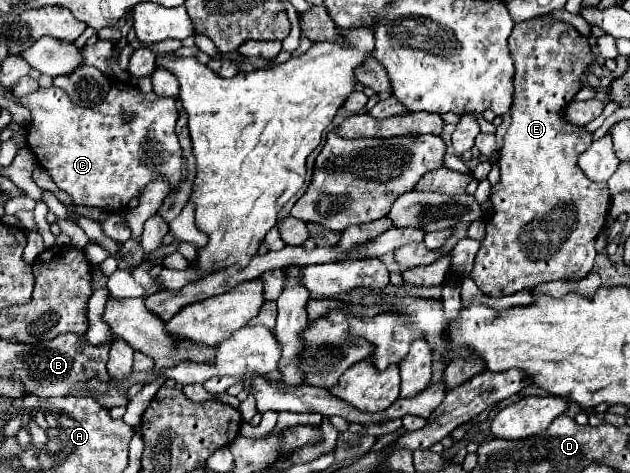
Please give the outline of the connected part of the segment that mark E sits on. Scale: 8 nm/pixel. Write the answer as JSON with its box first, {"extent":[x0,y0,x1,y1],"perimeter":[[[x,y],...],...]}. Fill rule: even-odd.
{"extent":[469,17,611,297],"perimeter":[[[537,17],[515,25],[509,37],[509,51],[515,63],[515,99],[511,107],[513,123],[505,133],[499,151],[501,179],[491,187],[491,215],[485,215],[485,237],[475,257],[469,277],[489,297],[503,297],[553,279],[581,279],[593,269],[595,239],[605,229],[611,195],[605,183],[593,183],[579,169],[577,159],[593,143],[583,127],[563,121],[561,111],[581,89],[581,75],[593,63],[589,39],[573,25],[549,17]]]}

